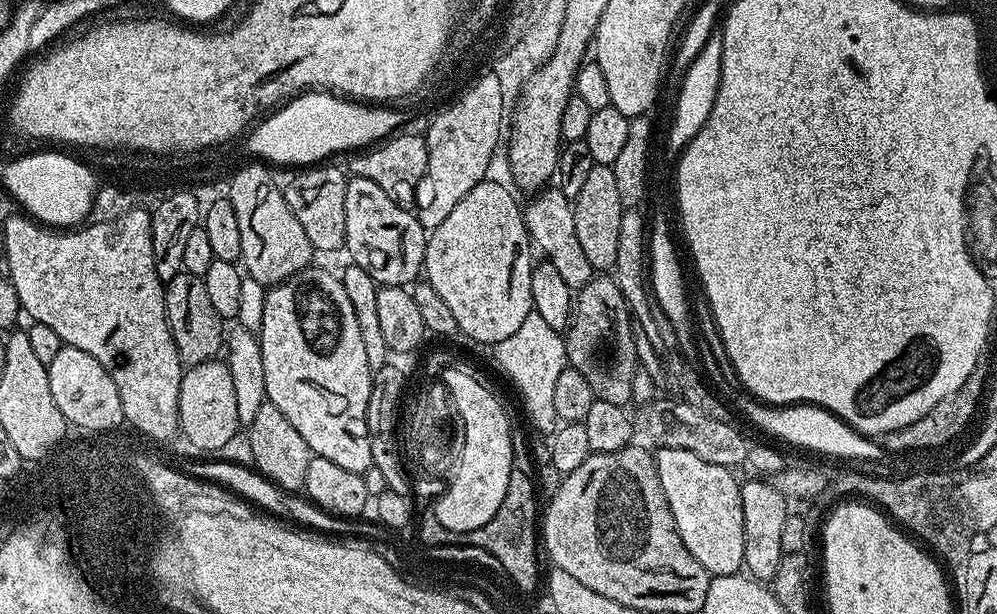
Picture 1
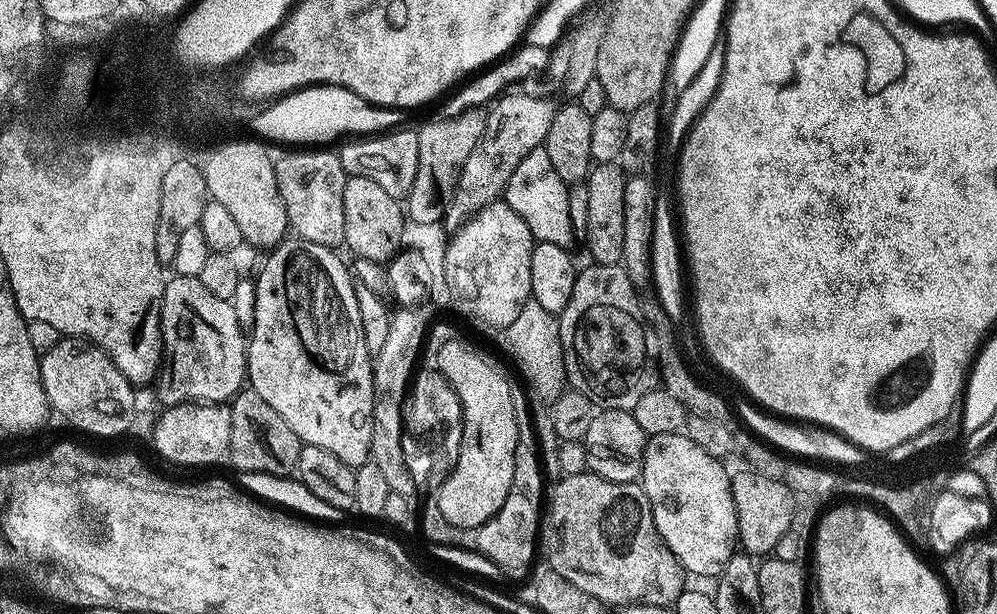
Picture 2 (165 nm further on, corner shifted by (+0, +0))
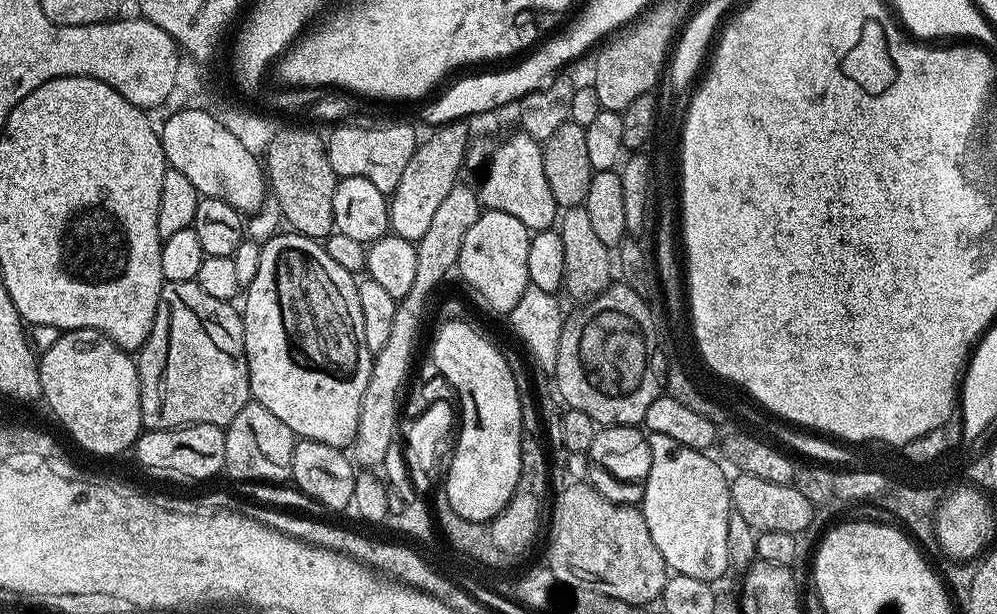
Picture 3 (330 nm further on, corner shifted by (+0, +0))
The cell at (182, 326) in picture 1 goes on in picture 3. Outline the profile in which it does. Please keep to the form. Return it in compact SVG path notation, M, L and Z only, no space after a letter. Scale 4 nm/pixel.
M195 280L186 282L165 283L158 298L158 310L152 323L150 334L146 342L138 349L138 363L136 369L140 375L140 422L145 429L155 430L157 428L186 428L190 424L209 424L218 428L227 429L234 418L238 418L238 412L248 405L252 395L252 387L248 381L248 359L244 349L244 318L239 311L232 309L233 305L226 300L210 298L202 286L198 286Z

